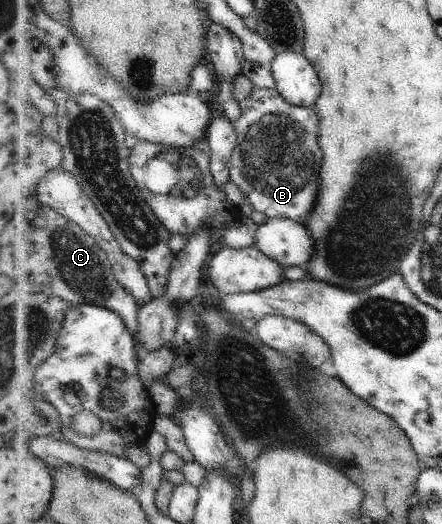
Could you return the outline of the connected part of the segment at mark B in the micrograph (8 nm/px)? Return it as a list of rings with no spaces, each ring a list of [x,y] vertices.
[[[256,88],[255,92],[240,103],[243,114],[234,123],[239,135],[239,146],[231,163],[232,181],[247,193],[253,206],[268,218],[289,216],[298,222],[307,223],[307,215],[315,207],[319,185],[321,185],[321,165],[325,153],[319,145],[321,117],[309,107],[295,107],[283,98],[276,88]]]

